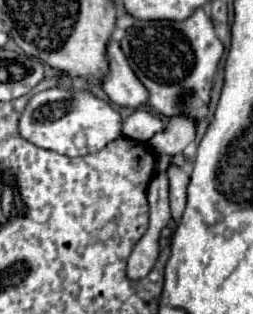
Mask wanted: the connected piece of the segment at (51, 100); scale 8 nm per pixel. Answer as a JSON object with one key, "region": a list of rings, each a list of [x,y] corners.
{"region":[[[56,87],[46,89],[30,99],[20,117],[20,135],[36,147],[50,149],[68,157],[80,157],[96,153],[110,141],[118,139],[122,135],[122,117],[116,109],[112,109],[106,101],[98,99],[90,91],[78,91],[76,107],[76,91]]]}

